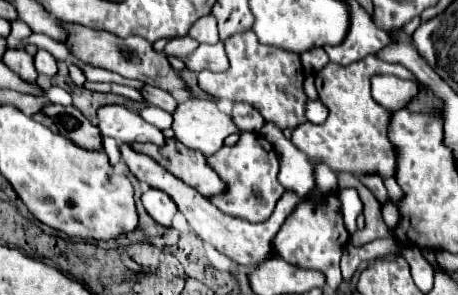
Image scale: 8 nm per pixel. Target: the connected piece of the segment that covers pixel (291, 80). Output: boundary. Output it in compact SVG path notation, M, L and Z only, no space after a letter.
M243 31L227 37L223 41L229 69L223 73L203 71L199 73L199 87L215 99L229 99L249 103L263 115L265 121L273 121L281 129L295 129L305 119L305 103L307 95L303 91L303 67L301 57L293 51L285 51L281 47L261 45L255 39L253 31Z

